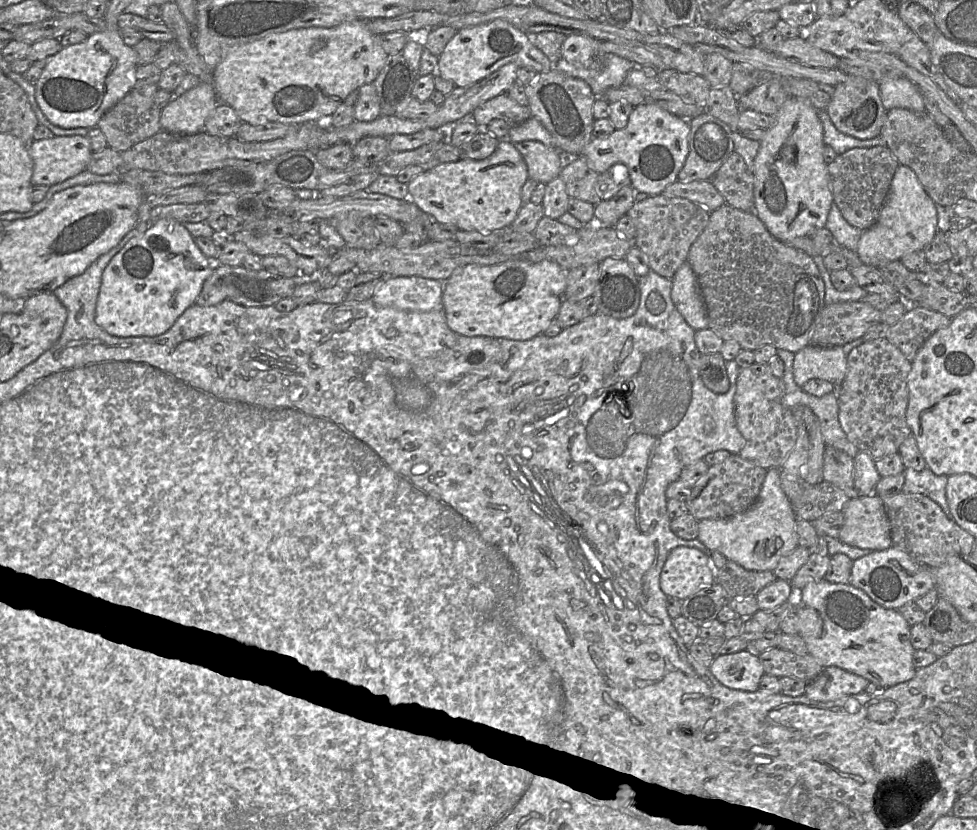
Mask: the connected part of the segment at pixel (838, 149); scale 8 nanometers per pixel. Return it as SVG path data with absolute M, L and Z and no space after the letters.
M817 110L817 115L823 126L823 142L825 145L831 147L837 155L840 155L852 148L885 145L884 140L880 136L861 140L838 131L833 125L826 110Z

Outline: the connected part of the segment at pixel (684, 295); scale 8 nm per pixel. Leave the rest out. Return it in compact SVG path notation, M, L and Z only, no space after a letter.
M685 261L671 281L672 301L687 324L694 331L708 328L705 304L690 264Z

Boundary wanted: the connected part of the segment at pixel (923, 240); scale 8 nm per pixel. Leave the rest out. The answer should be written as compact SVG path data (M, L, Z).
M899 165L876 223L862 232L856 250L864 265L878 267L900 260L904 255L923 248L937 232L936 204L925 192L914 171Z

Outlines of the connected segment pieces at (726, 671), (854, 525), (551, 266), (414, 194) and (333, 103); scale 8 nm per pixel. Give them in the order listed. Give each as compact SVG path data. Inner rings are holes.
M743 650L714 657L709 670L724 686L745 692L755 692L765 674L759 654L753 650Z
M877 494L850 499L842 511L844 525L838 538L843 543L872 551L893 546L890 521Z
M513 259L496 265L467 264L458 268L444 282L443 311L448 327L467 337L489 337L513 341L531 340L542 335L559 312L566 290L566 271L556 262L532 263Z
M501 139L496 150L484 160L459 159L449 163L431 163L408 183L409 199L433 221L455 225L462 231L491 233L510 228L522 207L521 189L529 178L525 160L508 139Z
M354 20L331 28L292 29L229 48L213 70L218 103L229 105L242 122L252 125L328 122L328 118L352 91L374 82L387 60L388 54L380 44L380 37L370 31L368 21Z

